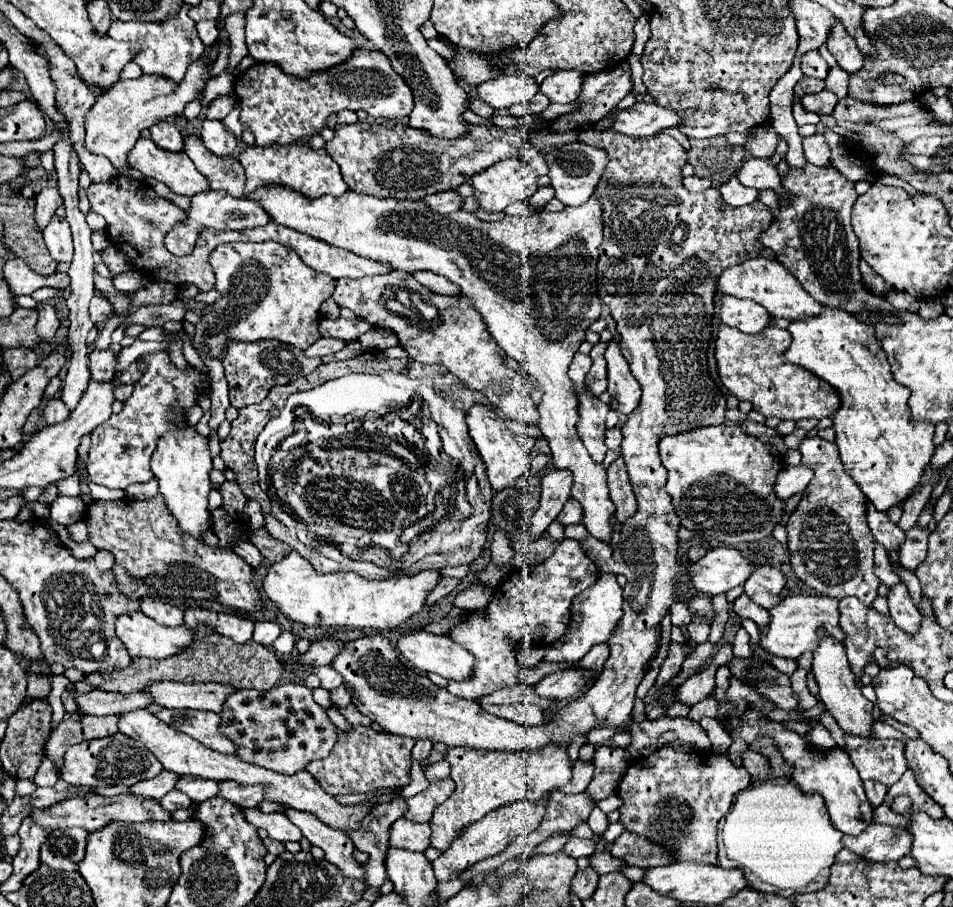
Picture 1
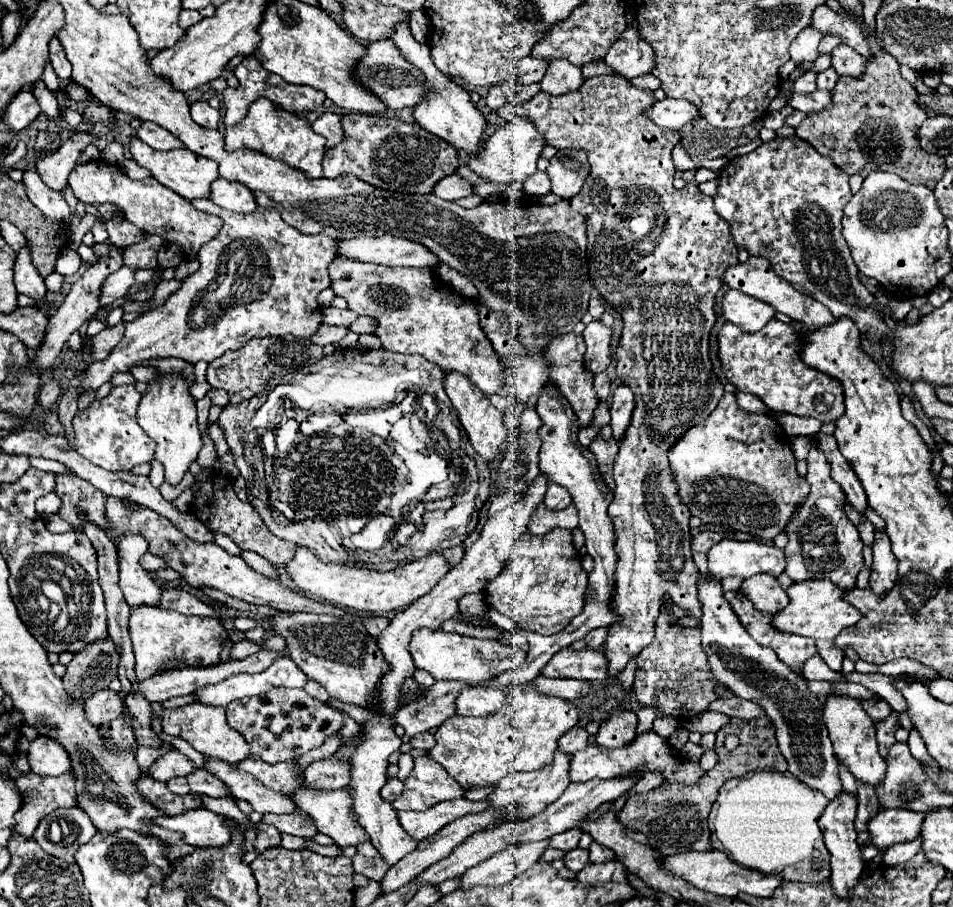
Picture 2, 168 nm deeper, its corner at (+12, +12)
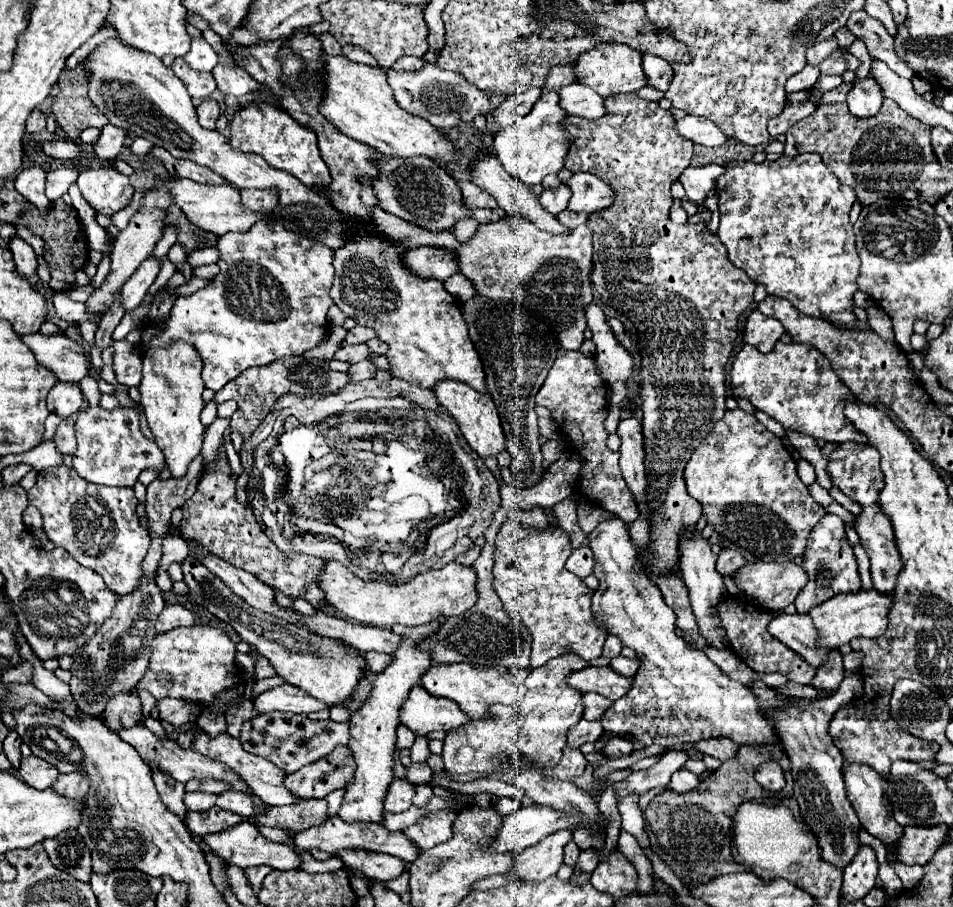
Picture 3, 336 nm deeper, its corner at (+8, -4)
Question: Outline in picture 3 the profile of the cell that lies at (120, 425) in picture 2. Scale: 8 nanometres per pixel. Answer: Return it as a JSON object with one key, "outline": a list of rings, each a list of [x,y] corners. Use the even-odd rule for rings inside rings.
{"outline":[[[82,408],[76,416],[76,438],[78,438],[78,448],[72,456],[72,466],[74,470],[88,482],[94,484],[104,484],[104,486],[134,486],[138,480],[138,474],[144,468],[154,468],[162,470],[166,460],[162,450],[156,446],[156,442],[148,440],[140,432],[140,416],[134,408],[116,408],[116,410],[104,410],[104,408]]]}

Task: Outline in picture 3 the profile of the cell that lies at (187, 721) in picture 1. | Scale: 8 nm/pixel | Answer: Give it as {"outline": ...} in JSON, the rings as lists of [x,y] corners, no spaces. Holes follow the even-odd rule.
{"outline":[[[194,728],[194,732],[196,732],[196,740],[194,740],[192,750],[202,752],[204,756],[208,756],[208,758],[212,758],[216,762],[222,762],[228,768],[232,768],[240,776],[240,780],[244,780],[244,784],[248,784],[248,788],[252,788],[252,792],[256,792],[260,796],[260,800],[264,804],[268,804],[268,806],[290,806],[290,804],[300,802],[300,798],[294,796],[292,792],[288,792],[288,788],[284,786],[286,772],[280,770],[280,768],[276,768],[272,762],[268,762],[268,760],[264,760],[260,756],[254,756],[254,754],[246,752],[242,748],[240,740],[232,738],[230,734],[220,734],[216,738],[210,738],[204,732],[200,732],[198,728]]]}

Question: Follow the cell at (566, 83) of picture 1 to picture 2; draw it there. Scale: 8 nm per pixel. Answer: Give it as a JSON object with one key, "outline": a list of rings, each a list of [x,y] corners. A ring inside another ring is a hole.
{"outline":[[[550,60],[544,80],[540,82],[542,90],[552,94],[552,96],[560,96],[560,94],[568,94],[576,88],[580,88],[580,84],[584,82],[582,72],[578,66],[570,64],[568,60]]]}

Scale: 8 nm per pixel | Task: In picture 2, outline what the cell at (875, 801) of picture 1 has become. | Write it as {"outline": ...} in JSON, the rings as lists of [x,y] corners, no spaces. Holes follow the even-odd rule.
{"outline":[[[858,784],[858,816],[856,816],[856,832],[858,832],[858,844],[864,846],[868,844],[868,830],[866,824],[872,816],[876,816],[876,812],[880,810],[878,806],[878,798],[874,788],[868,788],[868,784]]]}

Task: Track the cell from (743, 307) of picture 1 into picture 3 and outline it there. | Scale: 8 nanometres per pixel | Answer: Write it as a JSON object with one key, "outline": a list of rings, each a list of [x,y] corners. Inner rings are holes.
{"outline":[[[754,310],[746,320],[744,342],[766,354],[774,348],[774,344],[780,340],[782,334],[784,326],[778,320],[764,316],[760,310]]]}

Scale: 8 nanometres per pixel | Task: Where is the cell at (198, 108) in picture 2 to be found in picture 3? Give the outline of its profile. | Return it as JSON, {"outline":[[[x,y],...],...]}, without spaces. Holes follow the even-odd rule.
{"outline":[[[206,100],[206,102],[202,102],[202,104],[196,108],[196,112],[198,112],[198,122],[200,122],[200,126],[204,126],[204,128],[208,128],[208,130],[214,130],[214,128],[216,128],[216,120],[218,120],[218,116],[220,116],[220,104],[218,104],[216,100]]]}

